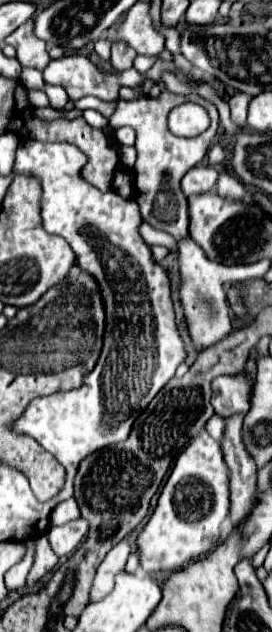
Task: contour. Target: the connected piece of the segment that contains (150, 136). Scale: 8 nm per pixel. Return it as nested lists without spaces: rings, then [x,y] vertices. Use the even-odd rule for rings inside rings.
[[[162,91],[158,97],[138,97],[132,101],[118,101],[118,107],[110,117],[110,127],[124,127],[124,125],[136,131],[138,161],[134,165],[134,175],[136,175],[134,199],[140,205],[142,217],[152,227],[174,235],[176,241],[180,241],[182,237],[188,237],[188,203],[180,189],[180,179],[188,169],[198,165],[208,151],[218,127],[216,107],[198,95],[176,95],[170,91]],[[188,101],[198,103],[208,111],[210,127],[198,137],[176,137],[168,129],[168,113],[176,105],[182,105]]]

